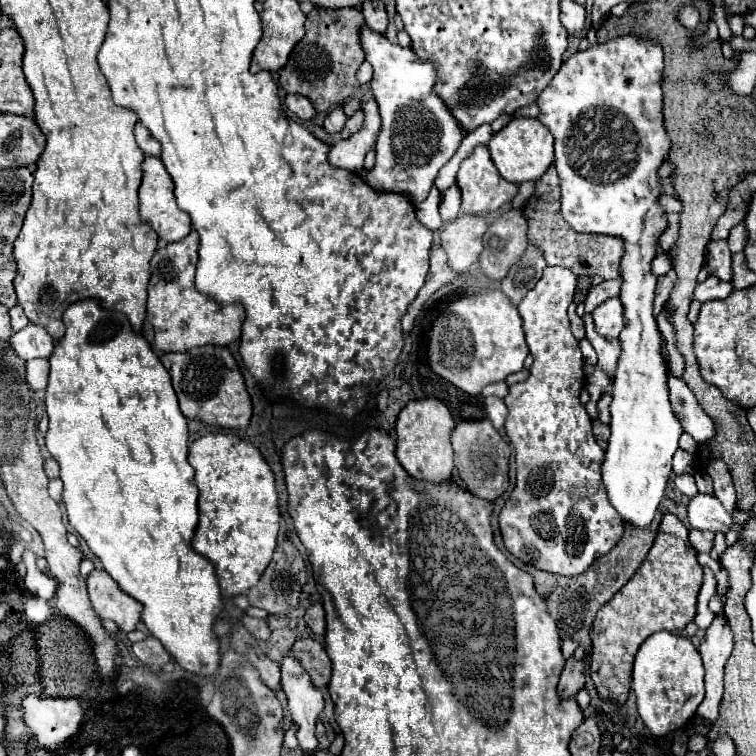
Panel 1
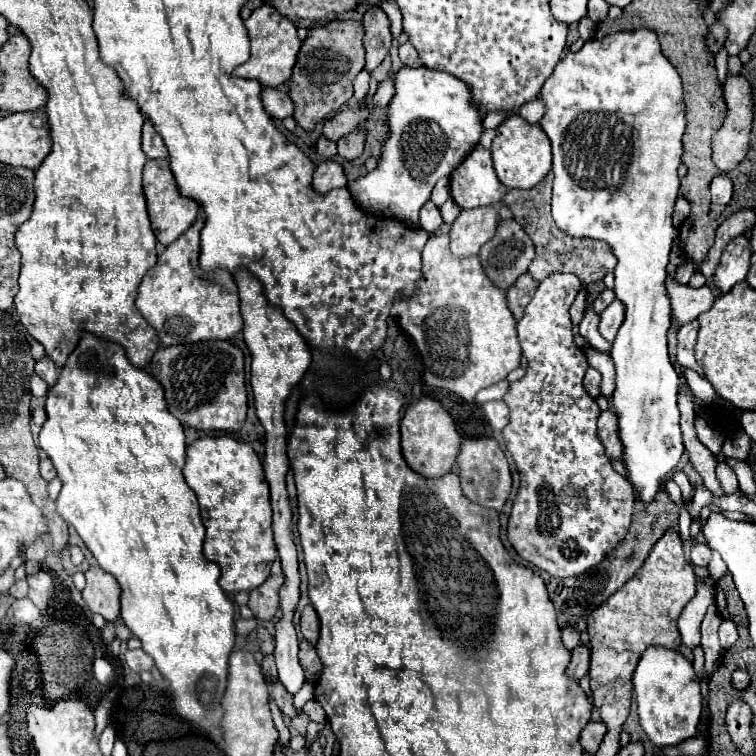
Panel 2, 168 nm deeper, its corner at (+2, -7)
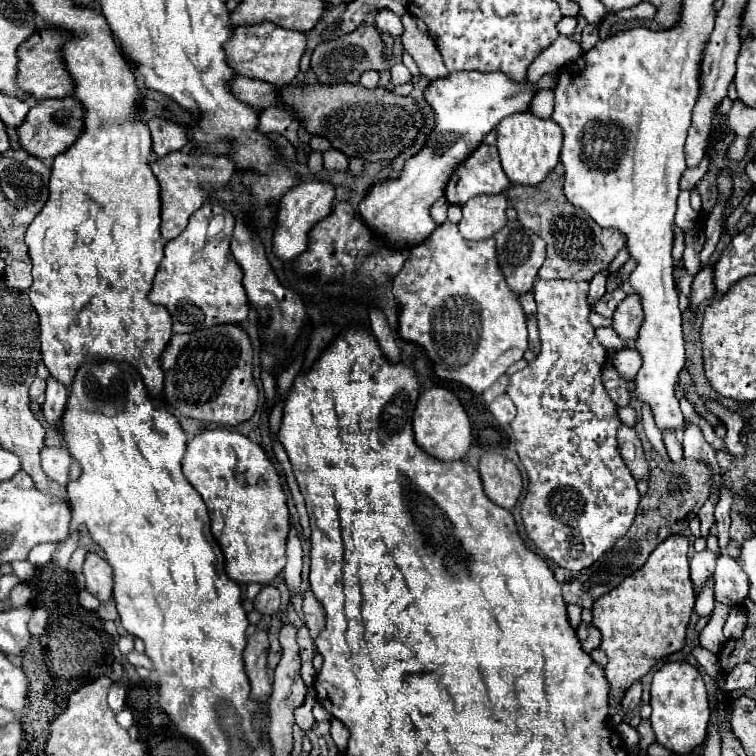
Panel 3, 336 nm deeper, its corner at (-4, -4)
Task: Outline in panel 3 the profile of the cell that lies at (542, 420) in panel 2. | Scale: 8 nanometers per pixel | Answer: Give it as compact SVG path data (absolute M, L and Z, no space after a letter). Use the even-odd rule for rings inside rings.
M540 279L534 285L538 305L538 327L542 351L526 369L514 373L508 383L508 397L516 403L518 413L510 423L520 461L528 473L528 493L522 503L522 521L528 537L554 563L570 571L590 567L606 549L614 545L632 525L640 501L636 481L618 453L616 431L622 425L618 407L602 383L606 349L598 343L590 325L589 283L572 280Z

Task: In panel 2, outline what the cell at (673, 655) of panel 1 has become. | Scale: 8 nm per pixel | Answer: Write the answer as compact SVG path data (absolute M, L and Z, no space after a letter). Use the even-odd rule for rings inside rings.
M650 646L636 666L632 684L638 702L640 726L652 744L676 746L682 740L698 734L702 696L694 666L684 654L664 646Z

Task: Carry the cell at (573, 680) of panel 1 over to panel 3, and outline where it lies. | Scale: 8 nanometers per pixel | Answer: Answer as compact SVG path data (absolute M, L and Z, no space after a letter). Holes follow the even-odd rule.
M580 621L580 625L576 627L576 633L578 633L578 639L580 639L584 651L590 653L590 651L598 649L598 645L600 645L600 631L594 625Z

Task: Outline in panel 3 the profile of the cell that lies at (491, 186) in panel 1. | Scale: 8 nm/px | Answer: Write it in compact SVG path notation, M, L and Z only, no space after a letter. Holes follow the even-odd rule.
M482 143L450 177L446 199L452 205L464 205L468 199L482 193L502 193L510 185L500 167L496 145Z

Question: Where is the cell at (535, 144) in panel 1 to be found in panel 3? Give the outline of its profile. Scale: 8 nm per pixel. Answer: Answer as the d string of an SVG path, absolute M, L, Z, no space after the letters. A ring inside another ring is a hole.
M516 113L498 125L498 141L502 169L514 185L538 185L560 161L562 129L552 119L540 119L532 113Z

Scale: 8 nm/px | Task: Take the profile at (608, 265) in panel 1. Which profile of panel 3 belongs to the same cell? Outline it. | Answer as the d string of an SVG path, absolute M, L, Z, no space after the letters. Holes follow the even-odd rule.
M558 163L554 171L534 187L512 185L508 191L508 199L516 207L522 227L532 229L546 241L548 255L540 269L540 279L590 281L596 271L612 263L616 253L626 245L626 237L610 227L598 227L598 223L590 219L590 215L578 211L578 207L570 207L570 203L566 203L566 195L562 195L562 183L564 167Z

